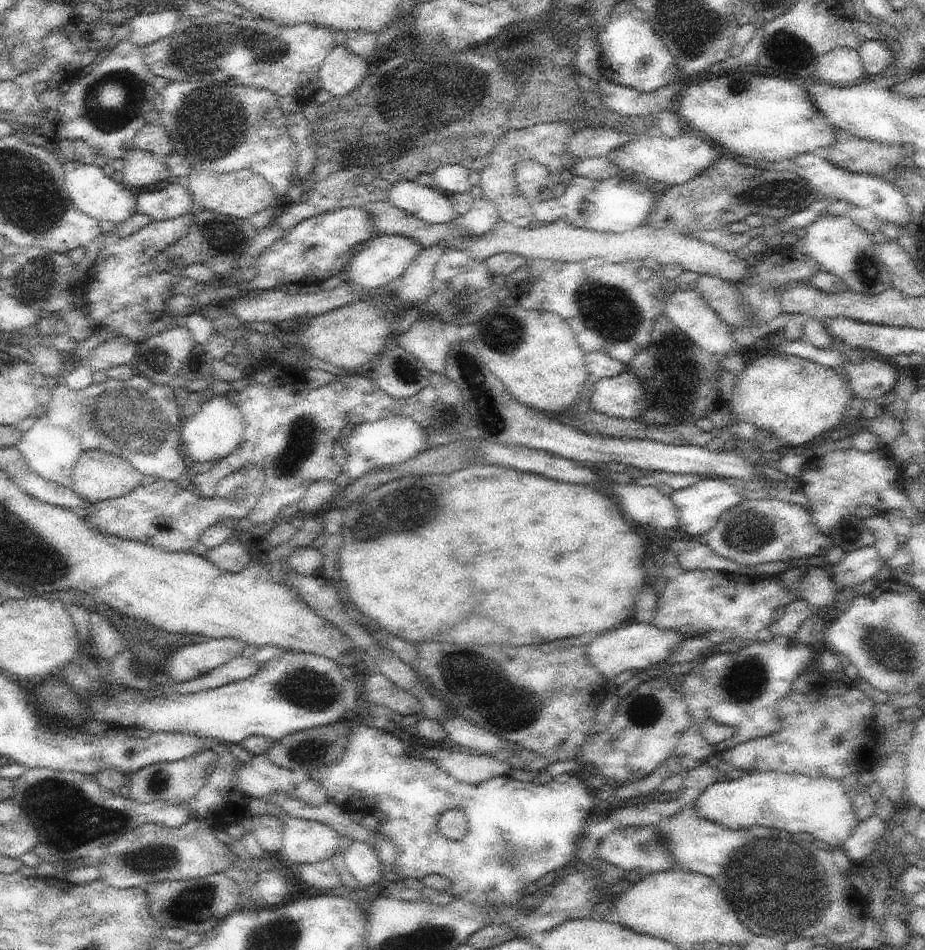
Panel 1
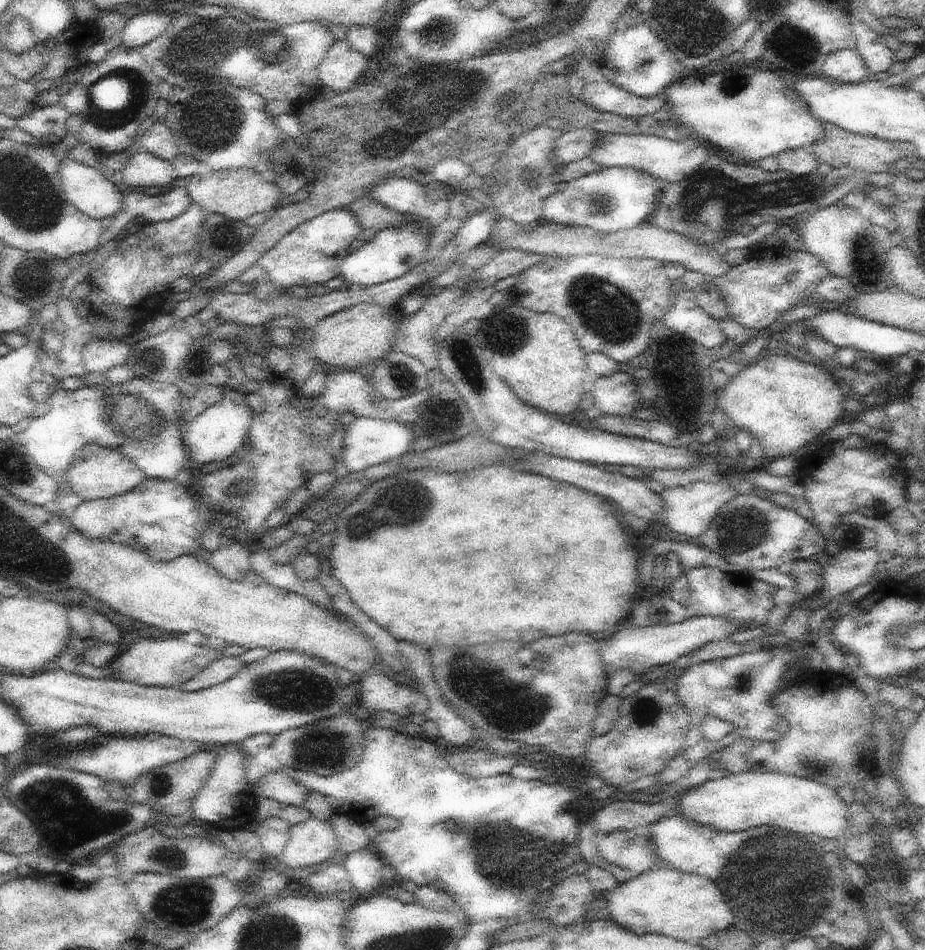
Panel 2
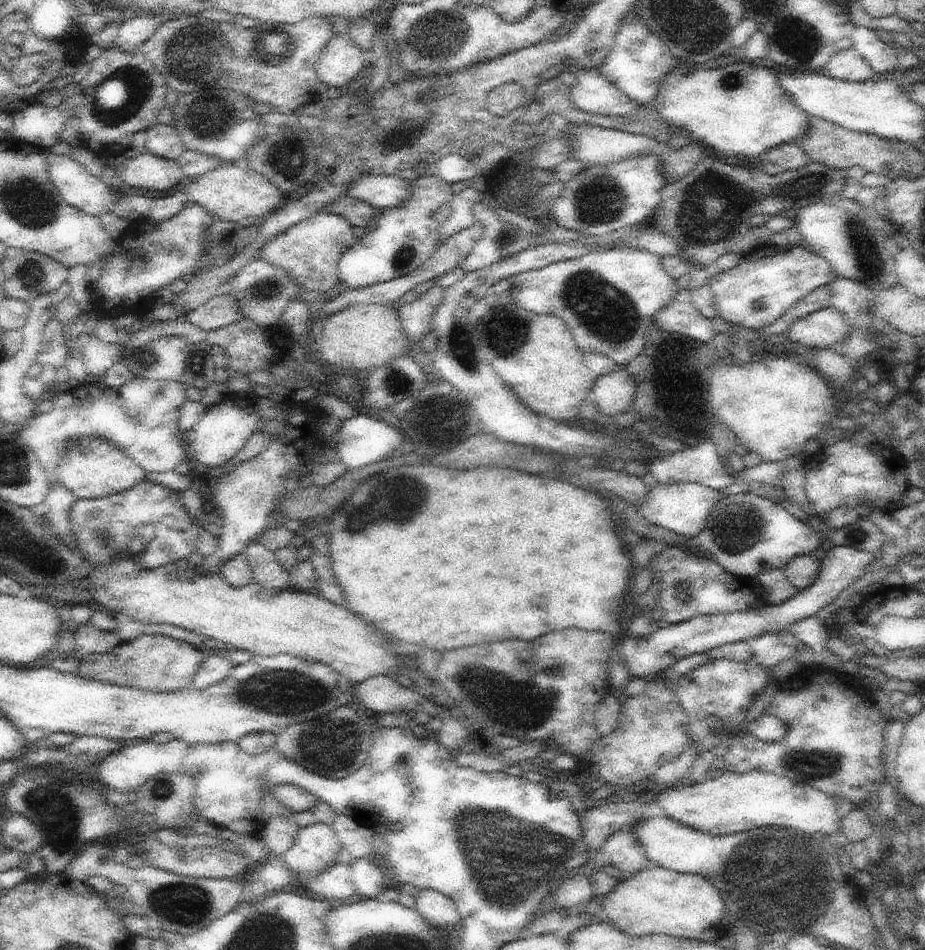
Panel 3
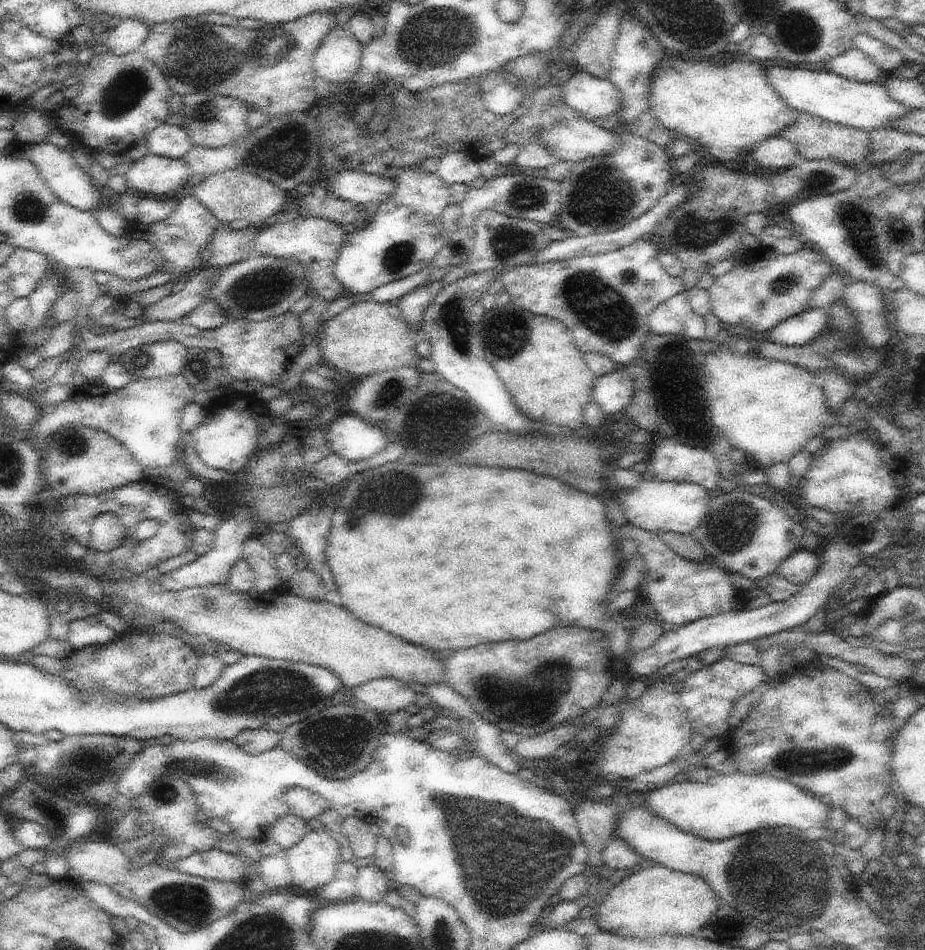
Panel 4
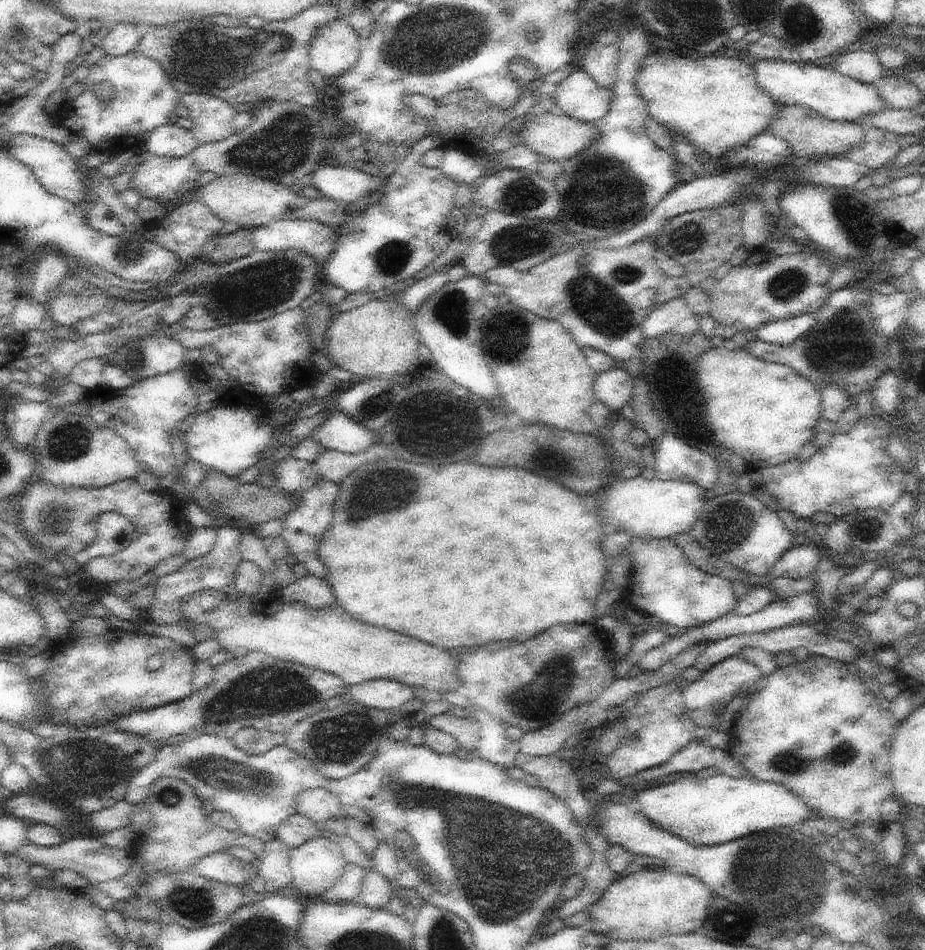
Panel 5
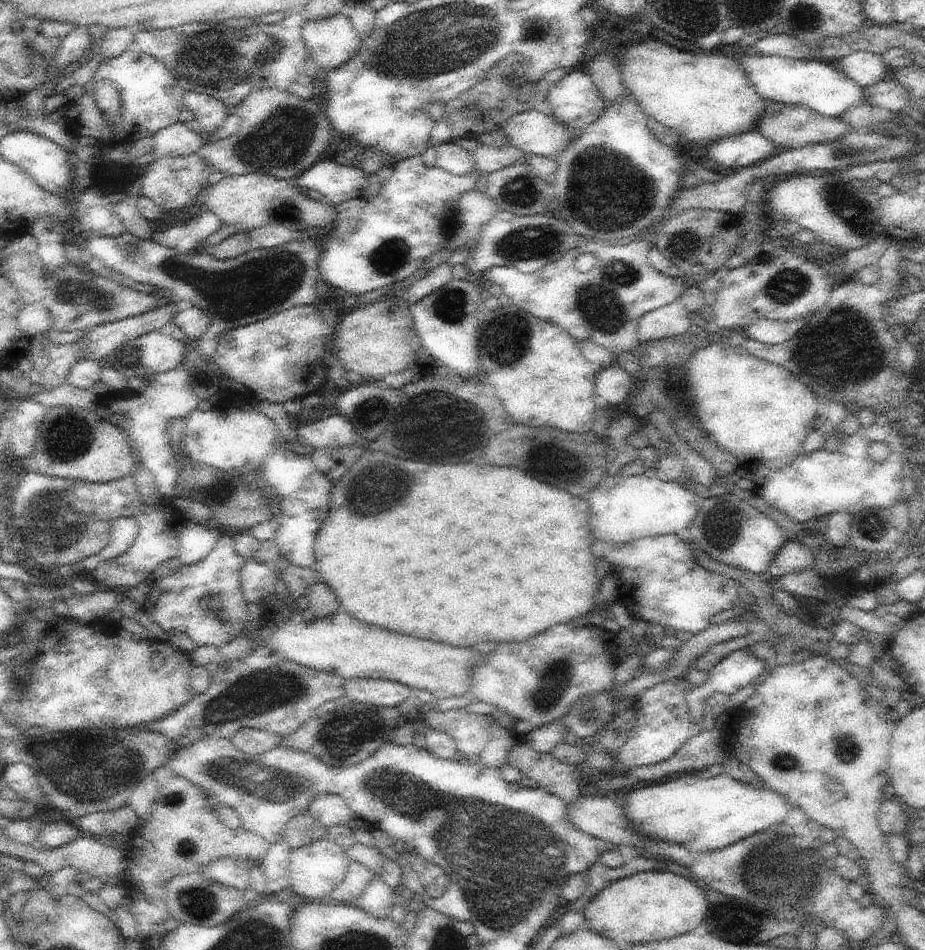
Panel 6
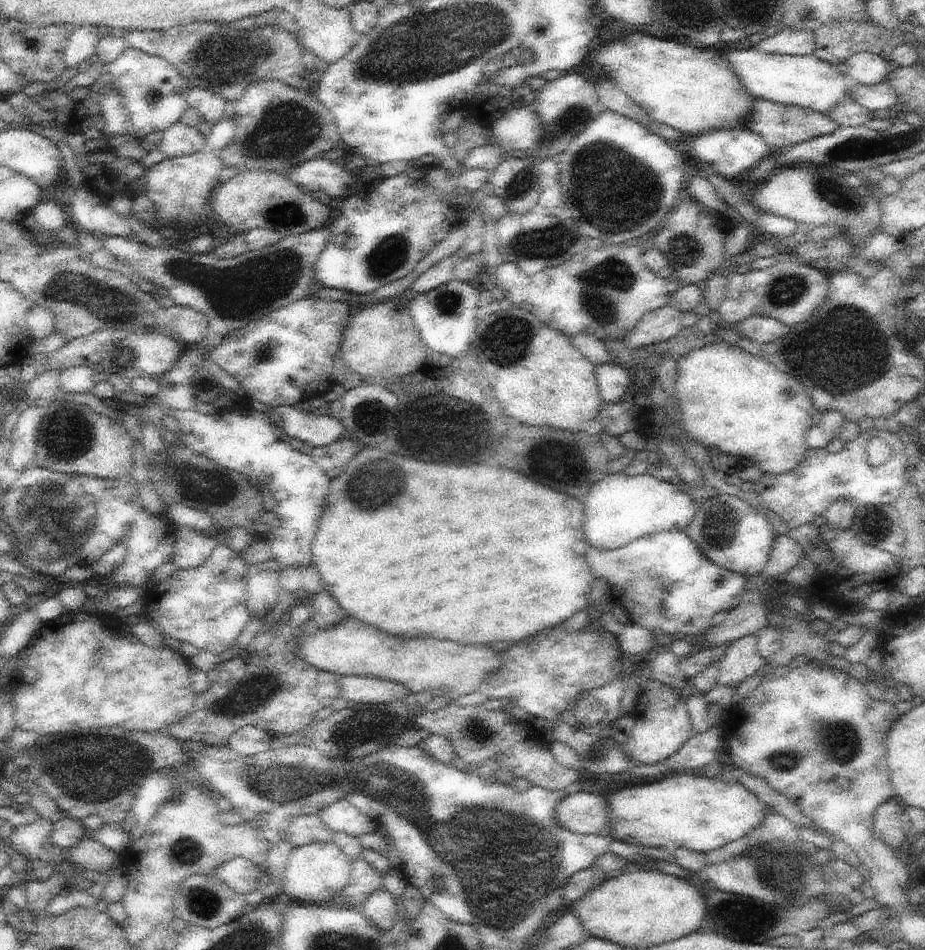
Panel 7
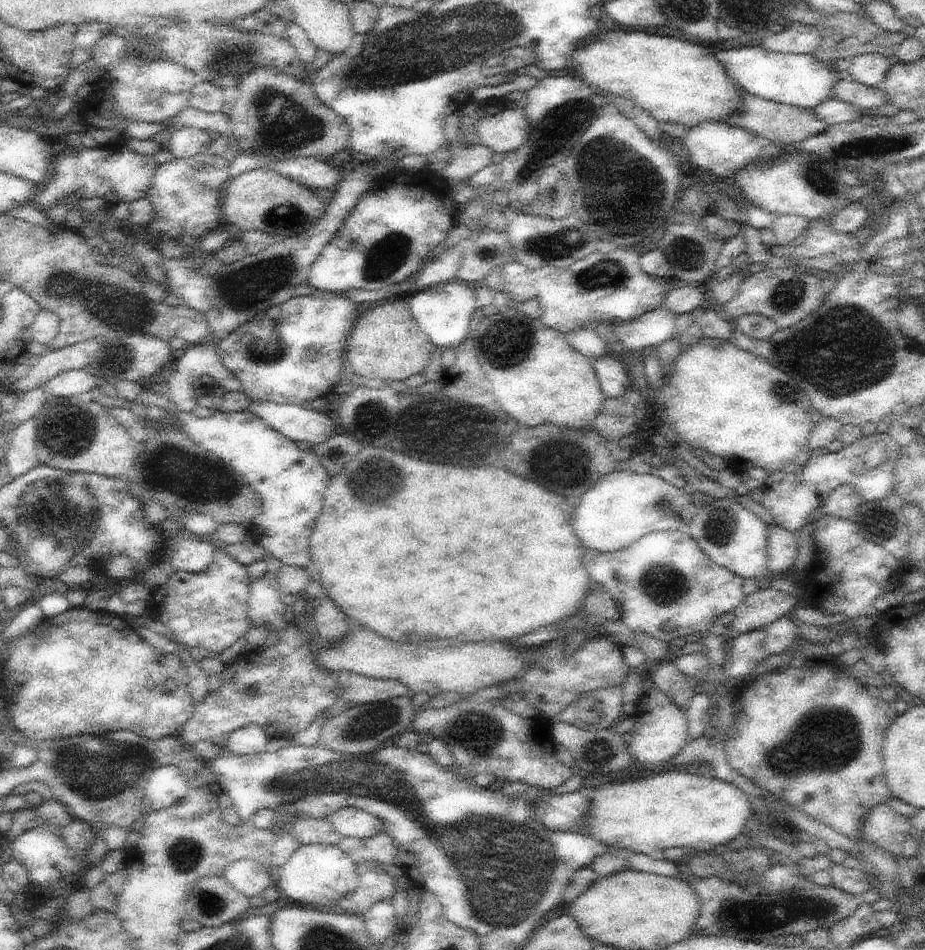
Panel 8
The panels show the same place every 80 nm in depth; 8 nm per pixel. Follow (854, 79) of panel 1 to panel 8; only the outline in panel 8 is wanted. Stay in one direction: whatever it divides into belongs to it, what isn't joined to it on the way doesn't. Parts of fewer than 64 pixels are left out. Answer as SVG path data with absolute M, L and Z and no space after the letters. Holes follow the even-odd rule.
M877 52L860 54L851 60L846 74L859 83L876 89L886 80L892 63L893 59L888 59Z

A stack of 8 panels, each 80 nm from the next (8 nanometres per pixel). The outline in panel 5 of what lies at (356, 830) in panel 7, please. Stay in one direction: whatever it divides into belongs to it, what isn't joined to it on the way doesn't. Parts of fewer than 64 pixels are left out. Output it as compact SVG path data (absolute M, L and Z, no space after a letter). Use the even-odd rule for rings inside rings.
M324 789L302 790L296 796L296 806L296 813L310 818L318 826L324 826L328 818L344 816L338 798Z

